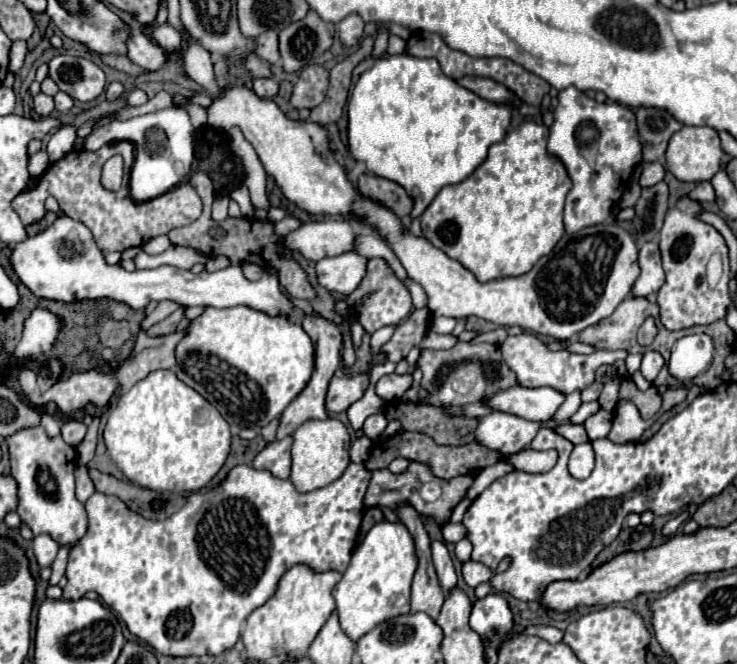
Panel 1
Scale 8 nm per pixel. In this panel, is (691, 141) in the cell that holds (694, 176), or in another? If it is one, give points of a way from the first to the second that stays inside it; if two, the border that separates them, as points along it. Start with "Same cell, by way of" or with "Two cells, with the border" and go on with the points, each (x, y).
Same cell, by way of (692, 159)

